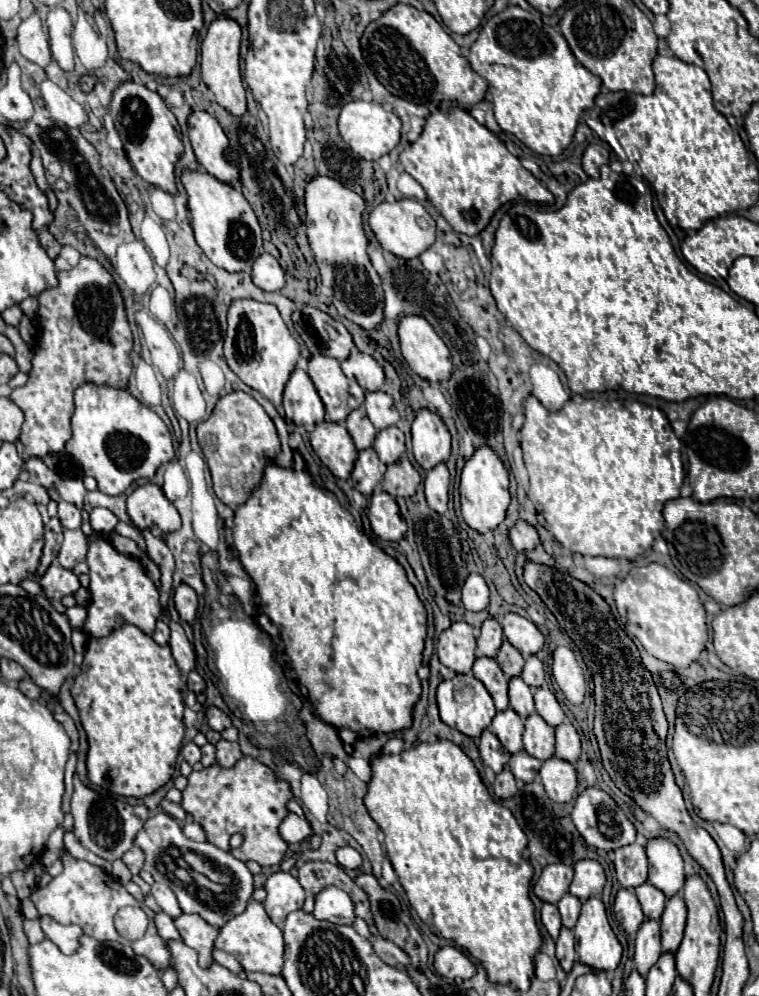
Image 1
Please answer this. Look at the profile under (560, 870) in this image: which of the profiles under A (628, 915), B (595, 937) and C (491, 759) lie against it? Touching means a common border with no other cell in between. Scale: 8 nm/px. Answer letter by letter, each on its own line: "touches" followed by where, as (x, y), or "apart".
A: apart
B: apart
C: apart

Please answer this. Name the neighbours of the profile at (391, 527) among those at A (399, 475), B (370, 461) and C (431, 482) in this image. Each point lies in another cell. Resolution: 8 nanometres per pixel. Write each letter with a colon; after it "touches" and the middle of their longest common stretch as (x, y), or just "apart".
A: touches (386, 492)
B: touches (373, 491)
C: apart

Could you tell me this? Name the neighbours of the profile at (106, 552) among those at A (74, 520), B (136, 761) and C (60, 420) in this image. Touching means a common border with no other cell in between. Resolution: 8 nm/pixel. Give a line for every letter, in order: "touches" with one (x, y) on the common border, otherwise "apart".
A: apart
B: touches (120, 626)
C: apart

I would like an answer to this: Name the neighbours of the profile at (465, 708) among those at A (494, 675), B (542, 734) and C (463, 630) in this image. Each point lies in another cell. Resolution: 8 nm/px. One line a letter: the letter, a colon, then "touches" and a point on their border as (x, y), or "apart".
A: touches (486, 689)
B: apart
C: touches (464, 674)

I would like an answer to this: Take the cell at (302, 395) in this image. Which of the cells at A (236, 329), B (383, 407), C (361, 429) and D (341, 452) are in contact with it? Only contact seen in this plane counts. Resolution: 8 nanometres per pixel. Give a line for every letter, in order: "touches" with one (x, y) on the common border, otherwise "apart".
A: touches (285, 384)
B: apart
C: apart
D: touches (316, 424)

